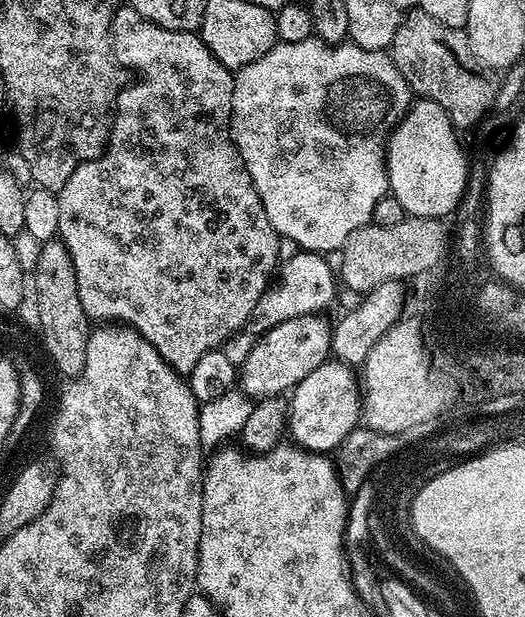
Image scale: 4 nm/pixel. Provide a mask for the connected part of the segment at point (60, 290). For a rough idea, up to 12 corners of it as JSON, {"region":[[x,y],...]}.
{"region":[[58,238],[41,243],[38,339],[77,373],[90,321]]}

